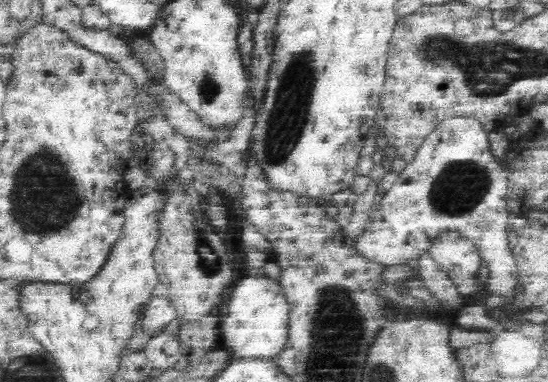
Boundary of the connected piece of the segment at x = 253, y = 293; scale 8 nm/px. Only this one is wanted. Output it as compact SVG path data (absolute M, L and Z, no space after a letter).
M245 273L238 276L226 296L223 305L223 318L221 320L221 334L225 342L225 350L229 350L231 361L237 361L241 358L254 360L261 358L277 363L279 354L287 348L289 342L289 320L290 306L286 296L282 291L281 285L277 280L269 276L253 275Z

